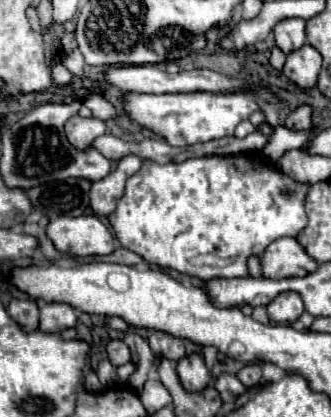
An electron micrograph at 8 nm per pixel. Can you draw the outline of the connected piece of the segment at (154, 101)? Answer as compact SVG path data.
M127 94L125 110L131 122L141 124L143 128L163 136L171 146L185 148L199 142L219 140L233 136L239 122L247 120L253 112L259 110L253 96L247 94Z

